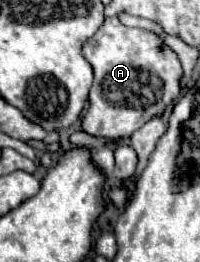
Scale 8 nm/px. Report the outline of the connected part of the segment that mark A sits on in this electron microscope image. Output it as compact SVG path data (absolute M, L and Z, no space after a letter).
M116 17L106 19L104 25L86 41L86 49L82 49L82 53L94 69L94 83L92 83L90 97L88 97L90 105L82 119L82 129L88 135L94 135L106 141L114 141L114 139L128 141L136 129L148 123L148 119L154 119L156 115L160 115L166 109L166 105L170 105L182 93L180 79L184 71L182 71L180 59L166 43L164 47L160 47L160 43L164 43L160 35L146 31L146 29L126 27Z

